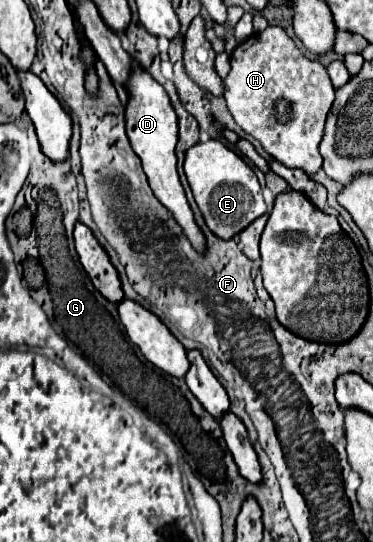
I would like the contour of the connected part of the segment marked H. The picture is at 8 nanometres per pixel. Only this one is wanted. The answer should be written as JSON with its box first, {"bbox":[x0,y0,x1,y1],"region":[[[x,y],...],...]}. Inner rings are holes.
{"bbox":[223,26,335,174],"region":[[[267,26],[261,34],[255,34],[237,46],[231,54],[231,72],[223,80],[223,84],[223,98],[227,100],[227,108],[233,114],[235,122],[249,136],[261,142],[267,154],[271,154],[283,166],[301,168],[307,174],[315,174],[321,168],[321,154],[317,148],[323,136],[327,112],[335,98],[335,88],[327,76],[325,66],[321,66],[317,60],[305,58],[281,26]]]}

